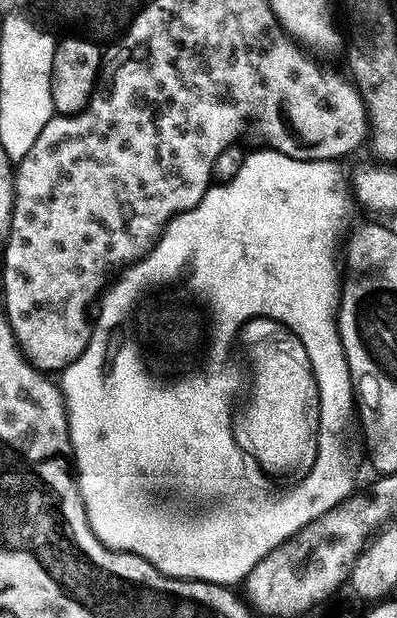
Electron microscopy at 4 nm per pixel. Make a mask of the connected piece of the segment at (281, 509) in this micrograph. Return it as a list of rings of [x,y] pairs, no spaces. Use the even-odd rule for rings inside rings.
[[[262,147],[258,153],[247,154],[242,159],[237,174],[230,181],[225,181],[222,185],[210,184],[199,204],[186,213],[179,213],[170,219],[152,249],[132,265],[122,268],[116,280],[102,292],[95,309],[89,342],[83,355],[79,355],[79,359],[75,359],[59,374],[61,393],[65,397],[65,411],[69,415],[69,442],[73,448],[71,461],[79,478],[81,498],[85,500],[89,522],[97,532],[102,545],[119,548],[124,553],[140,553],[154,562],[157,570],[167,577],[185,577],[188,581],[210,581],[216,585],[233,587],[236,586],[236,581],[237,584],[244,582],[249,572],[267,554],[297,536],[306,526],[318,521],[327,510],[334,509],[354,492],[350,462],[346,460],[339,469],[337,465],[331,465],[329,459],[325,459],[325,461],[316,460],[309,466],[307,476],[294,484],[297,486],[290,493],[269,497],[270,478],[257,464],[255,458],[245,452],[237,442],[237,434],[234,432],[233,396],[240,391],[241,385],[229,378],[229,368],[233,365],[233,340],[236,339],[237,332],[241,328],[242,332],[246,326],[258,319],[280,321],[297,336],[303,347],[307,347],[307,359],[311,359],[311,367],[315,371],[319,387],[317,435],[343,437],[346,432],[345,420],[348,419],[349,412],[352,409],[354,412],[355,409],[355,382],[349,374],[347,359],[343,355],[343,343],[337,330],[337,303],[341,299],[341,281],[339,257],[333,254],[333,248],[336,247],[337,236],[345,225],[345,193],[341,190],[341,173],[337,167],[339,167],[337,161],[296,161],[277,149],[268,147]],[[149,477],[153,477],[153,481],[157,483],[161,477],[165,477],[165,481],[181,481],[181,485],[196,485],[206,497],[217,497],[217,501],[221,501],[221,513],[213,513],[209,521],[201,521],[201,529],[185,529],[185,533],[181,533],[181,529],[169,529],[169,525],[161,525],[161,521],[145,517],[145,513],[141,513],[141,505],[137,505],[137,497],[133,497],[133,489],[137,489],[141,481],[149,481]]]

